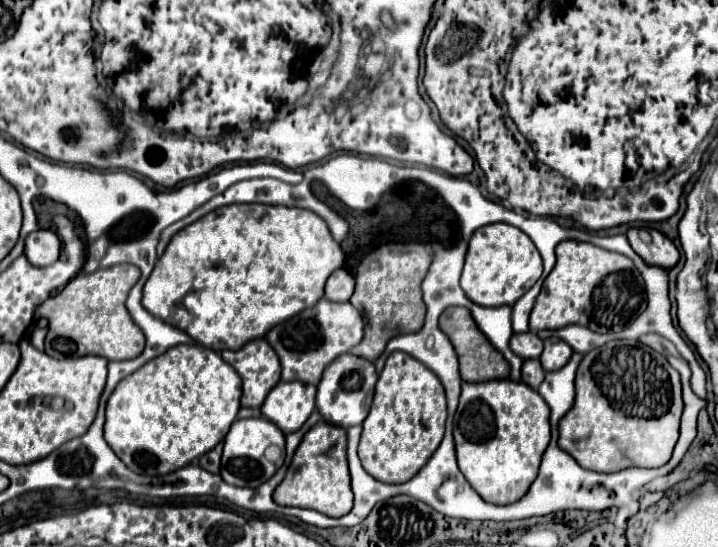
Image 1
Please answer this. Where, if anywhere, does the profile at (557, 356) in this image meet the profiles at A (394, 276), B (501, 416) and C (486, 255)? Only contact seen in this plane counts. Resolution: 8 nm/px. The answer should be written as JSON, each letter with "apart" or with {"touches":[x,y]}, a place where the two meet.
{"A":"apart","B":"apart","C":"apart"}

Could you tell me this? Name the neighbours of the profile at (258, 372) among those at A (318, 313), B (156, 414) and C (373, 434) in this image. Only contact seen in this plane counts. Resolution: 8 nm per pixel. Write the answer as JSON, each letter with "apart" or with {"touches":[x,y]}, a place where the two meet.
{"A":{"touches":[277,355]},"B":{"touches":[236,372]},"C":"apart"}

